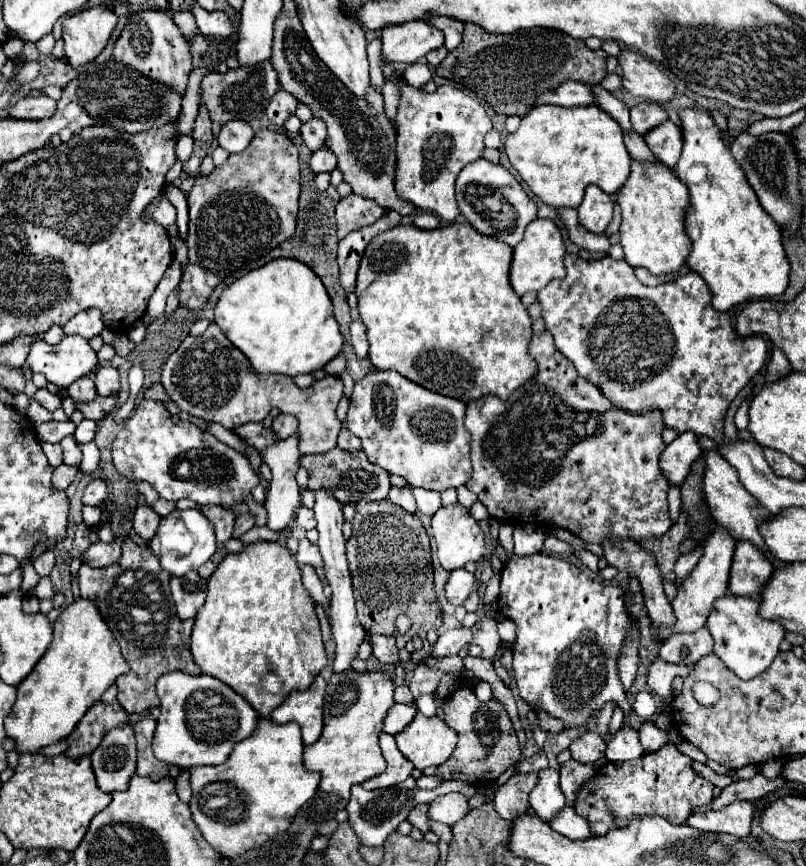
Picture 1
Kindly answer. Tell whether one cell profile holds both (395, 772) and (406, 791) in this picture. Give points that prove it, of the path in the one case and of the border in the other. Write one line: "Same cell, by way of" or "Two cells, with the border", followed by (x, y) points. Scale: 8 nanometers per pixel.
Two cells, with the border (361, 784), (363, 788), (370, 791), (385, 789), (396, 786), (407, 780), (409, 776), (412, 776)

